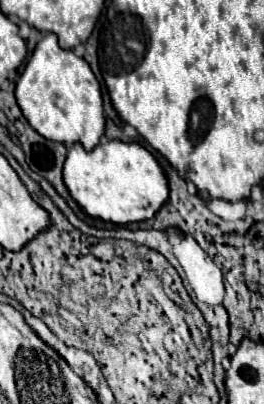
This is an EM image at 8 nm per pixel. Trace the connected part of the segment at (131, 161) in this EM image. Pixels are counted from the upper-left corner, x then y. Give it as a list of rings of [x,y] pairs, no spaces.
[[[107,139],[93,151],[85,151],[81,143],[75,143],[67,153],[63,177],[71,197],[89,217],[117,225],[151,219],[169,199],[169,181],[163,167],[139,143]]]

